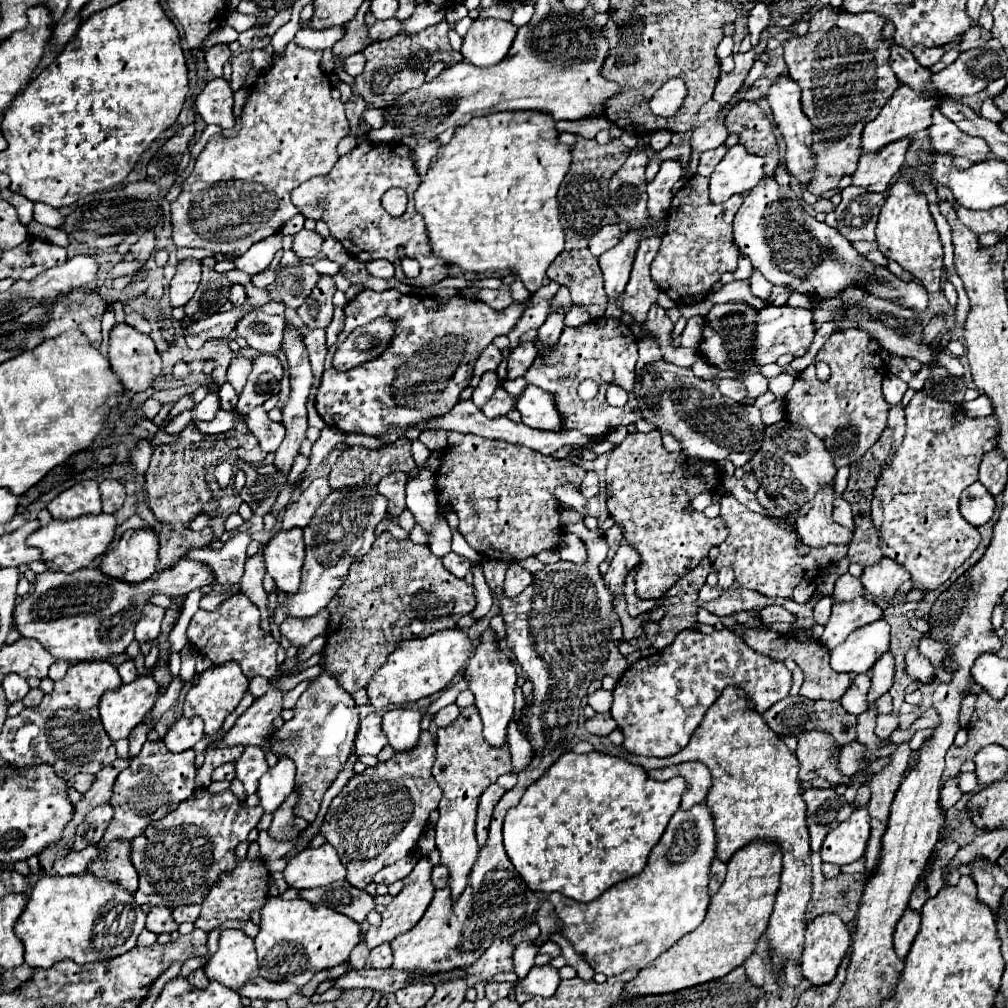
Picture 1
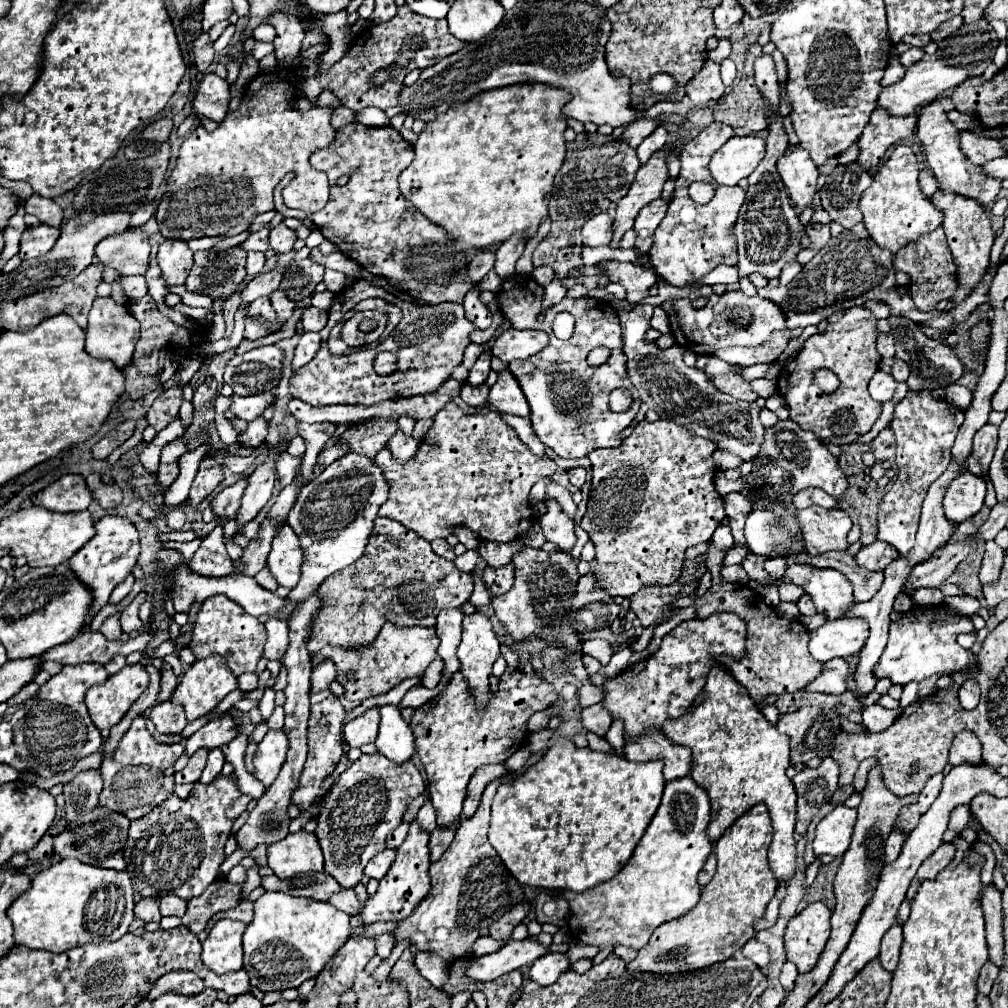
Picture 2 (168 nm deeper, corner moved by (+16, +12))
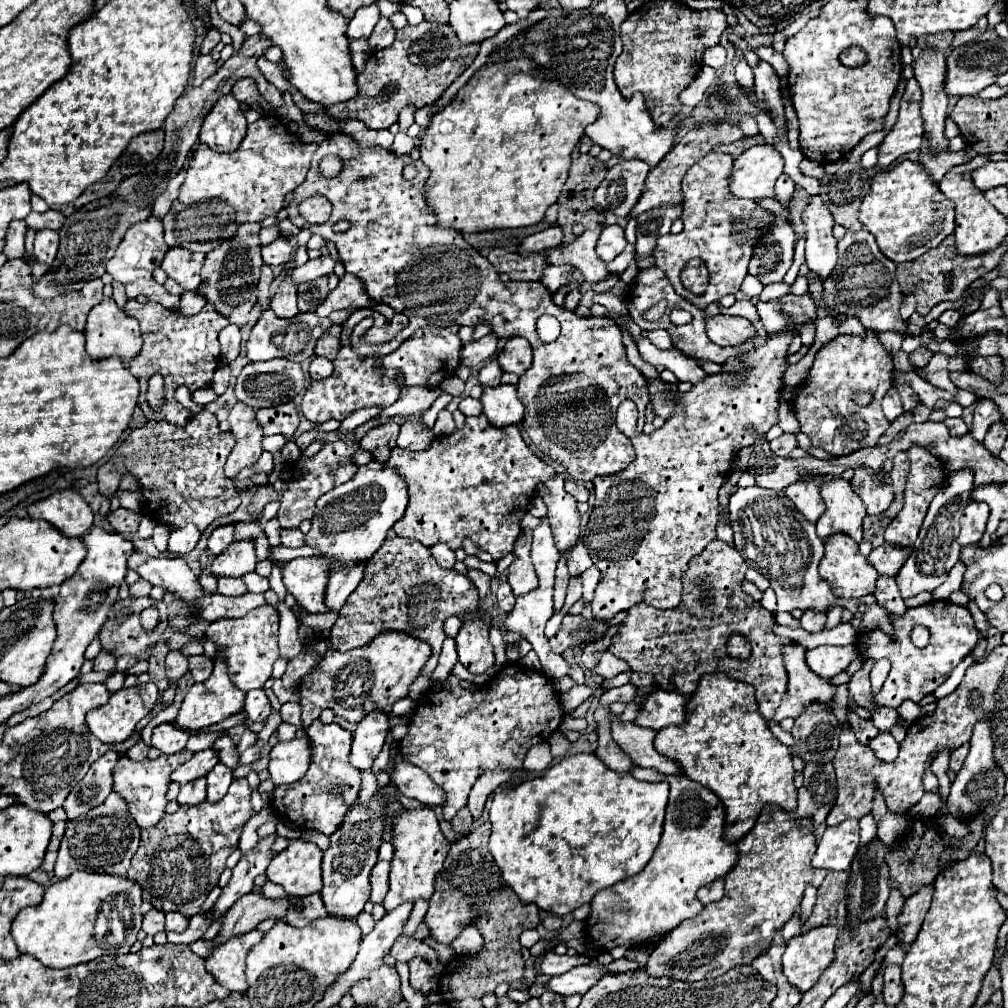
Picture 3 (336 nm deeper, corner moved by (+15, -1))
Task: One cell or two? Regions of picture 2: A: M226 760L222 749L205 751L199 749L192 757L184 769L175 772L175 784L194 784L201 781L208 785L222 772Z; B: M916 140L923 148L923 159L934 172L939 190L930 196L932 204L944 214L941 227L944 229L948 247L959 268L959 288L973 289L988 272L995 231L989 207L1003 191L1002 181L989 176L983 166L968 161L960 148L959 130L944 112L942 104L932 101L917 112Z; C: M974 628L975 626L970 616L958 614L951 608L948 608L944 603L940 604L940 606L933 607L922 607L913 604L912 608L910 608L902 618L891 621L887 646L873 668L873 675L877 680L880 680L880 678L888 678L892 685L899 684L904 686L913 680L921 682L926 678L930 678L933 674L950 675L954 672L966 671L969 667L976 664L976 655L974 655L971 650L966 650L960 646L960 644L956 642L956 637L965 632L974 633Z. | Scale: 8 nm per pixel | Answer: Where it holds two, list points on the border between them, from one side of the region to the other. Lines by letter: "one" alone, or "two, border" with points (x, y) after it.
A: two, border (209, 751), (199, 777), (200, 780)
B: two, border (939, 190), (953, 191), (971, 197), (988, 208)
C: one

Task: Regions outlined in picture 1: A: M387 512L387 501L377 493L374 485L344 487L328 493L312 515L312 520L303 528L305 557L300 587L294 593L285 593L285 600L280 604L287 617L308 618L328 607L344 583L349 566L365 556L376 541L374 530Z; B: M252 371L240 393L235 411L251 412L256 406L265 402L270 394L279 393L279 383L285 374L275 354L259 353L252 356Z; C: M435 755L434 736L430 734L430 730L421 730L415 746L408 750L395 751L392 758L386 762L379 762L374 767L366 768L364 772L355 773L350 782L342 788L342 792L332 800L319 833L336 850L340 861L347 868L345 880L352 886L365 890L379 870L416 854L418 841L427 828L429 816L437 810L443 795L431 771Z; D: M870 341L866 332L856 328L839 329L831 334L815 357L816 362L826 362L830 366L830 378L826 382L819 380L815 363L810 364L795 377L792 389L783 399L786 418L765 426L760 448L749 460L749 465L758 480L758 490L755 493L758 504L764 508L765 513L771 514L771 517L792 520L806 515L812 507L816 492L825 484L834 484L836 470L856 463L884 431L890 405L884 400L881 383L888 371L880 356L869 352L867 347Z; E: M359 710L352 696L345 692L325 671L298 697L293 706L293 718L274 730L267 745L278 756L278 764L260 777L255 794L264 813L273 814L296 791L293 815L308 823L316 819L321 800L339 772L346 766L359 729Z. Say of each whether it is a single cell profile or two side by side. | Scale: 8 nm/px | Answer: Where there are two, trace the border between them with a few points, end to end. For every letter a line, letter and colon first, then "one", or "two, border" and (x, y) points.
A: one
B: one
C: one
D: two, border (785, 419), (787, 418), (798, 425), (807, 427), (817, 435), (831, 456), (836, 469)
E: two, border (279, 758), (285, 755), (295, 766), (295, 790)

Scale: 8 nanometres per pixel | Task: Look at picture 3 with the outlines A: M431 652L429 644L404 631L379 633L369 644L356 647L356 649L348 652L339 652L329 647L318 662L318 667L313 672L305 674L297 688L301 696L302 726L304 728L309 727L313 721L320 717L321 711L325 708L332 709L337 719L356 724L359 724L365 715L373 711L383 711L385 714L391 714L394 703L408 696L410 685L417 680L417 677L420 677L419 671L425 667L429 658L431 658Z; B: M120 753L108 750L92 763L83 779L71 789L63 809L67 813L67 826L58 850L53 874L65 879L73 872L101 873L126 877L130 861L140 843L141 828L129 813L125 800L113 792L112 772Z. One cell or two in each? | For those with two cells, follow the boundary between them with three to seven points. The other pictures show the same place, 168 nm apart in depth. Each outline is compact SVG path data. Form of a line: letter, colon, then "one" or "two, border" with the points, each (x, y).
A: one
B: two, border (112, 792), (100, 804), (94, 806), (84, 815), (68, 820)

